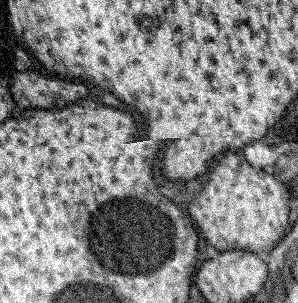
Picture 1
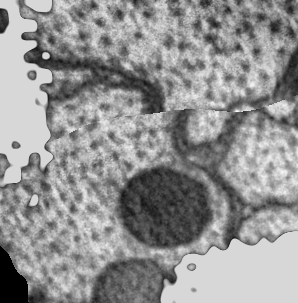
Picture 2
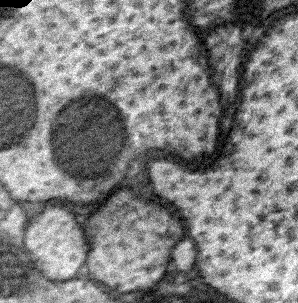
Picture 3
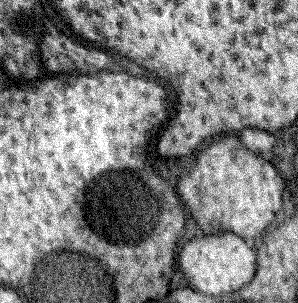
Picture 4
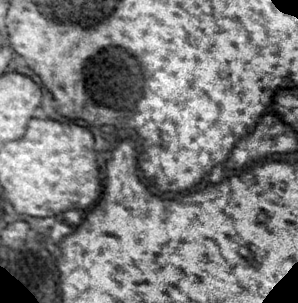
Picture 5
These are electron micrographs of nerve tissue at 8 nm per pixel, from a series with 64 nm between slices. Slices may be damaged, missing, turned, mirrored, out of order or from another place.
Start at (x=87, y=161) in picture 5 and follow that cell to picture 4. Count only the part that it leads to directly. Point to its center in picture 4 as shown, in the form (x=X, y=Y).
(x=231, y=189)

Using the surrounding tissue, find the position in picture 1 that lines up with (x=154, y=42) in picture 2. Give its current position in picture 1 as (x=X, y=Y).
(x=151, y=70)

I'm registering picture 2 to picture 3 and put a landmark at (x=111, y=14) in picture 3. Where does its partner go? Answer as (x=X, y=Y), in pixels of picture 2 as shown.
(x=40, y=187)

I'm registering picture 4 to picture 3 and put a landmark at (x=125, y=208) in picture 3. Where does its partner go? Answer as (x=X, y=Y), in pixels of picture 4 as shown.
(x=199, y=187)

